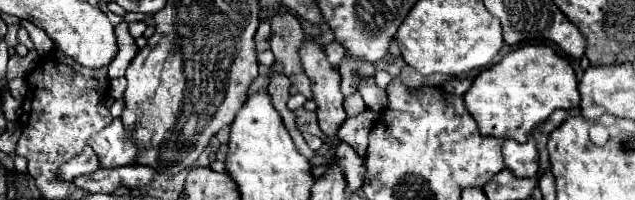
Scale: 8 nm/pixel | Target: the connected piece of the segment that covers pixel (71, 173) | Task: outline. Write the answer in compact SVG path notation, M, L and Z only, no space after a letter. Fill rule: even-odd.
M86 147L80 155L76 155L74 159L70 159L70 163L66 163L62 167L62 179L74 179L74 177L84 175L84 173L94 173L100 167L102 165L100 165L98 155L90 147Z

